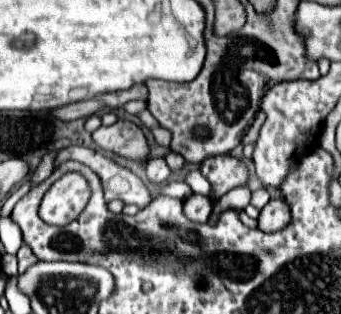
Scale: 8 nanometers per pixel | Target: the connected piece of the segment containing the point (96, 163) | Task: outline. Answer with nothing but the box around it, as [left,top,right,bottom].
[56,147,152,209]

